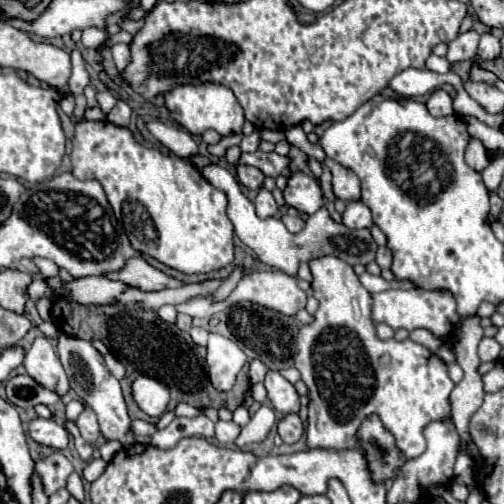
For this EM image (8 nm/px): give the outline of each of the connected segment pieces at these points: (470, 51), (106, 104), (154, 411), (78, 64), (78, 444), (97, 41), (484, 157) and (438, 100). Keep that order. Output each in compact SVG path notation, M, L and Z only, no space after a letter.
M474 29L460 33L454 41L448 43L446 59L452 65L456 65L458 61L464 61L464 59L472 59L476 55L476 49L478 49L478 39L480 39L480 35Z
M108 89L102 91L102 93L98 93L96 97L98 97L98 105L100 105L100 109L102 109L104 113L108 113L117 103L116 95L112 95Z
M138 377L132 383L132 395L138 407L148 413L150 417L160 417L166 407L164 399L164 385L152 377Z
M74 49L72 51L72 75L68 79L68 87L74 95L80 95L88 83L90 83L90 75L86 71L86 63L82 59L82 53L78 49Z
M68 423L68 431L74 435L74 441L75 441L75 449L82 457L82 461L90 461L90 457L92 457L92 445L88 445L86 441L82 438L82 435L80 435L80 432L78 429L76 429L76 424Z
M84 29L82 31L82 45L84 47L100 47L102 43L106 43L108 33L100 31L100 29Z
M470 139L470 145L468 145L468 153L466 153L466 161L468 165L474 169L474 171L482 171L484 167L488 167L490 159L488 159L488 153L484 149L484 145L478 141L478 139Z
M438 89L434 91L428 101L426 101L426 107L430 111L432 117L446 117L446 115L454 115L454 109L452 109L452 99L446 91Z

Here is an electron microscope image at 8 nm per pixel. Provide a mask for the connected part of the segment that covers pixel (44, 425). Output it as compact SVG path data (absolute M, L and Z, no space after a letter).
M42 417L32 419L28 423L28 435L36 443L42 443L42 445L48 445L48 447L54 447L54 449L64 449L68 445L66 429L52 419L42 419Z

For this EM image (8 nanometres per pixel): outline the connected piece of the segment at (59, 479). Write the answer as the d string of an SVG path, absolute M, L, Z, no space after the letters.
M58 451L48 455L46 459L36 461L36 473L40 473L44 489L46 489L48 495L66 487L66 479L70 477L72 471L74 471L72 463Z

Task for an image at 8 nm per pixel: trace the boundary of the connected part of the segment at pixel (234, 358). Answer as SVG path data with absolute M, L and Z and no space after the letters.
M210 333L210 341L206 345L206 365L208 377L216 391L230 391L246 361L248 357L234 341Z

